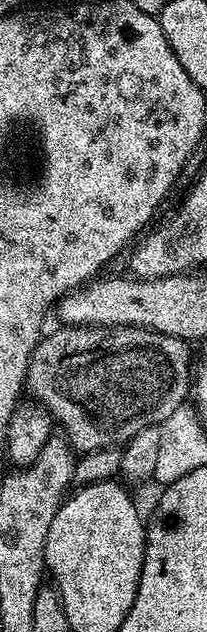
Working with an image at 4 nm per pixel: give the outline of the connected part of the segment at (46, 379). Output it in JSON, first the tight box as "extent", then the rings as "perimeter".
{"extent":[24,326,191,454],"perimeter":[[[57,326],[57,329],[50,336],[48,333],[42,335],[41,339],[38,340],[35,350],[31,354],[31,362],[27,366],[24,391],[28,395],[30,392],[33,395],[30,397],[46,408],[49,415],[59,425],[65,439],[69,441],[69,446],[74,453],[84,454],[91,451],[101,451],[104,448],[116,449],[118,446],[124,446],[131,438],[135,438],[135,434],[139,434],[139,430],[158,427],[164,420],[178,415],[182,411],[181,403],[187,400],[191,392],[189,348],[190,345],[179,337],[159,334],[149,328],[132,328],[131,326],[123,326],[122,328],[74,328],[72,326]]]}

